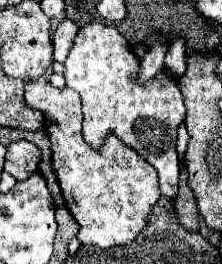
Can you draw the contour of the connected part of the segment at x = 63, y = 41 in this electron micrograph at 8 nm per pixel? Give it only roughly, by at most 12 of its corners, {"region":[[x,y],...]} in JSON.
{"region":[[64,19],[54,31],[54,57],[64,63],[76,37],[76,23]]}

